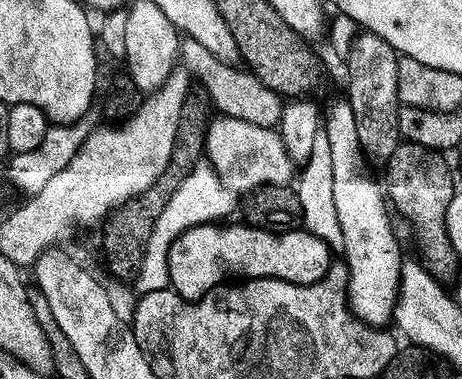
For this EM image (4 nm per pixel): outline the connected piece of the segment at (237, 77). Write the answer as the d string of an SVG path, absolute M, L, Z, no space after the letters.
M185 37L180 44L183 69L187 70L193 79L196 78L204 85L206 93L212 97L211 105L217 106L219 113L225 118L241 118L250 124L259 126L275 127L281 121L282 111L280 112L281 95L271 90L264 82L261 82L255 74L247 69L239 68L230 62L224 62L218 56L206 52L198 40Z

